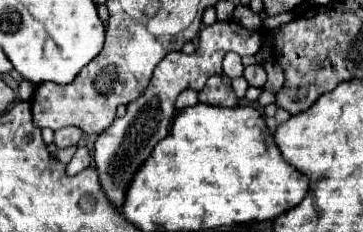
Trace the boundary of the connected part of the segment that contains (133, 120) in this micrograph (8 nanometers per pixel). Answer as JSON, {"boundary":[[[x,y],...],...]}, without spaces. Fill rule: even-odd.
{"boundary":[[[227,20],[227,22],[215,22],[213,26],[205,26],[199,34],[199,46],[195,54],[187,56],[183,52],[167,54],[159,66],[153,72],[151,84],[145,90],[145,94],[127,104],[127,114],[123,118],[115,118],[115,122],[99,134],[93,150],[93,160],[99,170],[99,182],[103,184],[103,190],[107,192],[107,198],[113,206],[121,206],[123,202],[123,190],[127,188],[127,182],[131,182],[137,166],[141,166],[147,156],[151,154],[153,146],[167,136],[173,114],[175,114],[175,98],[187,90],[201,90],[205,82],[213,74],[221,74],[221,62],[225,52],[237,52],[239,56],[257,54],[263,46],[263,34],[257,30],[247,30],[241,24]]]}

